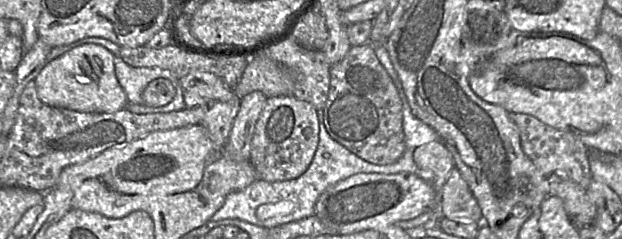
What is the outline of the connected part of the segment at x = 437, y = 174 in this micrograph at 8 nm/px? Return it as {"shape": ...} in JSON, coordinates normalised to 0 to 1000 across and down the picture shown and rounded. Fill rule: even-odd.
{"shape":[[[709,586],[670,615],[664,665],[674,703],[669,732],[690,762],[703,799],[732,707],[727,644]]]}

